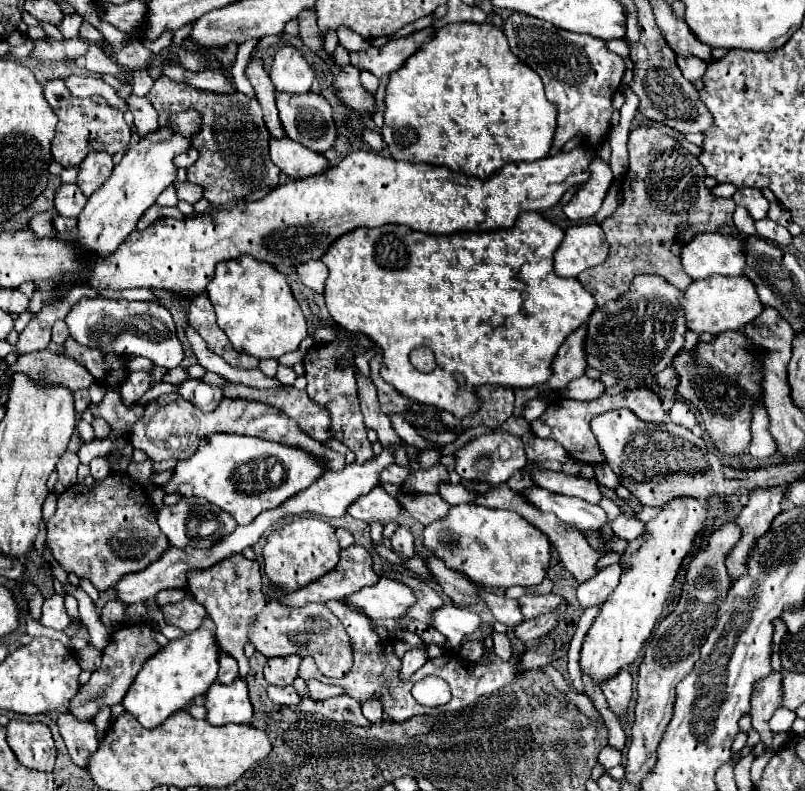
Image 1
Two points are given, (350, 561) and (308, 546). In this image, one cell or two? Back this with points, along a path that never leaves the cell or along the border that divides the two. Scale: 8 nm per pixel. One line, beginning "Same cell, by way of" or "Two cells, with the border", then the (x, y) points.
Two cells, with the border (303, 587), (309, 585), (310, 582), (316, 581), (319, 577), (324, 577), (330, 570), (333, 570), (334, 566), (337, 566), (339, 562), (342, 549)

